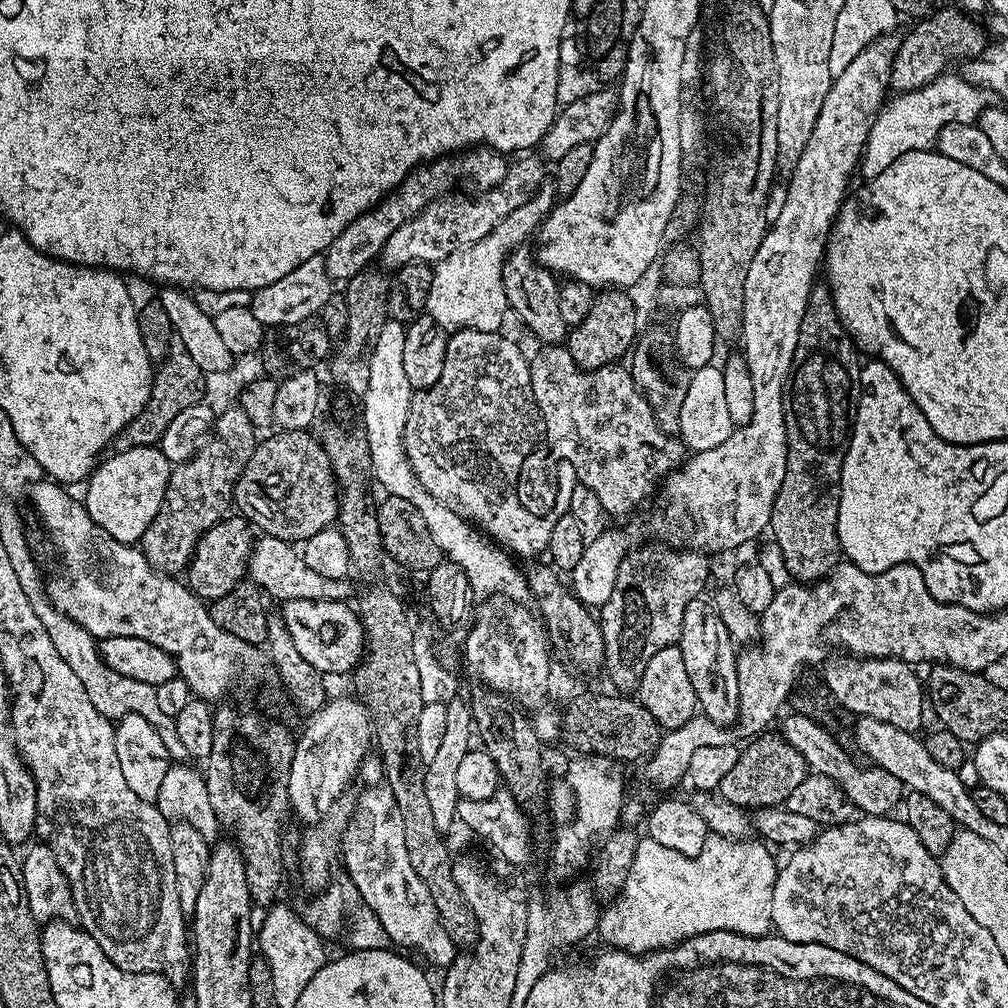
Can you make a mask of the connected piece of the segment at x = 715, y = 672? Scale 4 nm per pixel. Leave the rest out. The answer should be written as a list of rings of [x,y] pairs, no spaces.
[[[697,598],[686,606],[686,614],[682,614],[682,634],[678,647],[682,650],[682,659],[686,661],[686,675],[694,685],[699,711],[719,728],[735,725],[740,719],[736,669],[738,648],[707,599]]]

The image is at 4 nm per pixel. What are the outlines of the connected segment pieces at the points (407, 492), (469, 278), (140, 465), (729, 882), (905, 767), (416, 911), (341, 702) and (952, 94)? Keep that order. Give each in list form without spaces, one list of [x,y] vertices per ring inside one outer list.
[[[385,319],[382,330],[368,353],[370,362],[370,378],[362,397],[364,403],[364,425],[362,431],[368,449],[372,474],[377,485],[380,484],[389,496],[406,498],[422,514],[426,526],[434,542],[438,542],[441,553],[462,570],[466,570],[468,586],[477,597],[485,598],[500,593],[520,602],[525,599],[528,582],[523,571],[516,569],[517,561],[507,551],[495,543],[484,539],[471,523],[459,516],[450,506],[446,506],[438,498],[434,498],[418,482],[404,449],[404,430],[406,414],[412,405],[414,389],[406,379],[406,370],[402,367],[402,350],[406,346],[405,325],[399,320]]]
[[[545,182],[522,206],[502,219],[485,238],[435,263],[425,311],[447,332],[478,329],[497,332],[509,304],[503,284],[503,266],[511,253],[525,245],[552,212],[558,198],[553,183]]]
[[[144,445],[121,449],[114,453],[116,455],[104,459],[93,469],[92,475],[88,477],[85,486],[86,492],[82,495],[82,503],[96,525],[102,526],[104,530],[116,541],[123,544],[135,545],[139,543],[146,527],[157,517],[158,510],[165,498],[168,489],[169,476],[172,473],[173,465],[169,459],[162,454],[157,445]]]
[[[715,834],[709,835],[708,840],[702,846],[702,850],[697,856],[683,856],[674,850],[666,850],[666,846],[658,846],[658,842],[647,838],[641,838],[638,842],[638,850],[634,850],[634,860],[632,869],[626,874],[626,882],[622,886],[620,895],[611,901],[599,913],[598,936],[605,940],[608,948],[619,948],[622,952],[639,954],[642,952],[655,952],[658,948],[670,948],[674,944],[680,944],[684,940],[689,940],[695,936],[701,936],[707,932],[737,932],[743,936],[767,936],[773,931],[772,926],[772,903],[774,902],[774,882],[778,871],[778,860],[772,857],[773,849],[767,843],[759,842],[750,838],[742,840],[728,840],[724,836]]]
[[[869,716],[857,717],[854,726],[854,740],[859,750],[870,759],[875,767],[893,774],[905,786],[905,789],[925,794],[935,805],[941,806],[946,814],[955,821],[957,827],[980,837],[980,824],[984,824],[982,810],[975,805],[971,789],[958,778],[958,774],[941,766],[926,750],[923,739],[913,732],[898,729],[888,722]]]
[[[386,786],[365,788],[368,789],[357,798],[356,809],[348,825],[343,825],[340,837],[340,852],[342,864],[344,860],[344,868],[348,871],[347,879],[364,907],[376,915],[378,922],[382,922],[382,930],[386,930],[389,941],[397,949],[413,948],[417,957],[425,956],[440,970],[447,969],[456,959],[458,949],[450,934],[442,930],[442,922],[438,922],[438,910],[434,910],[434,902],[430,902],[426,882],[422,882],[422,878],[414,874],[414,866],[410,866],[402,814],[396,810],[394,794]]]
[[[355,695],[329,699],[323,706],[307,717],[308,725],[301,730],[295,741],[294,758],[290,762],[290,786],[288,787],[288,807],[305,825],[311,826],[325,819],[324,812],[332,808],[332,803],[343,792],[348,782],[359,773],[360,765],[369,755],[368,744],[373,743],[374,727],[367,708]]]
[[[945,74],[913,92],[901,92],[876,117],[862,157],[865,181],[872,181],[890,162],[907,152],[926,152],[935,145],[940,131],[951,124],[976,124],[978,113],[990,104],[989,93],[965,78]]]

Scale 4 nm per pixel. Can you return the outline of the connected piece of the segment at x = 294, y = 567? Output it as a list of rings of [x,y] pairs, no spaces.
[[[261,535],[255,539],[252,553],[248,559],[248,576],[253,583],[259,585],[263,593],[267,592],[278,602],[286,603],[292,600],[326,600],[349,601],[352,592],[351,579],[325,578],[317,574],[304,562],[303,553],[291,542],[273,536]]]

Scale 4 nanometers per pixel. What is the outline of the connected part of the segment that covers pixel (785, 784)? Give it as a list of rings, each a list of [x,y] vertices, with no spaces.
[[[757,735],[745,743],[748,745],[740,748],[738,762],[734,762],[730,774],[726,774],[720,783],[718,795],[721,800],[745,810],[780,806],[787,802],[791,792],[809,776],[810,769],[802,754],[787,744],[783,735],[768,735]]]

